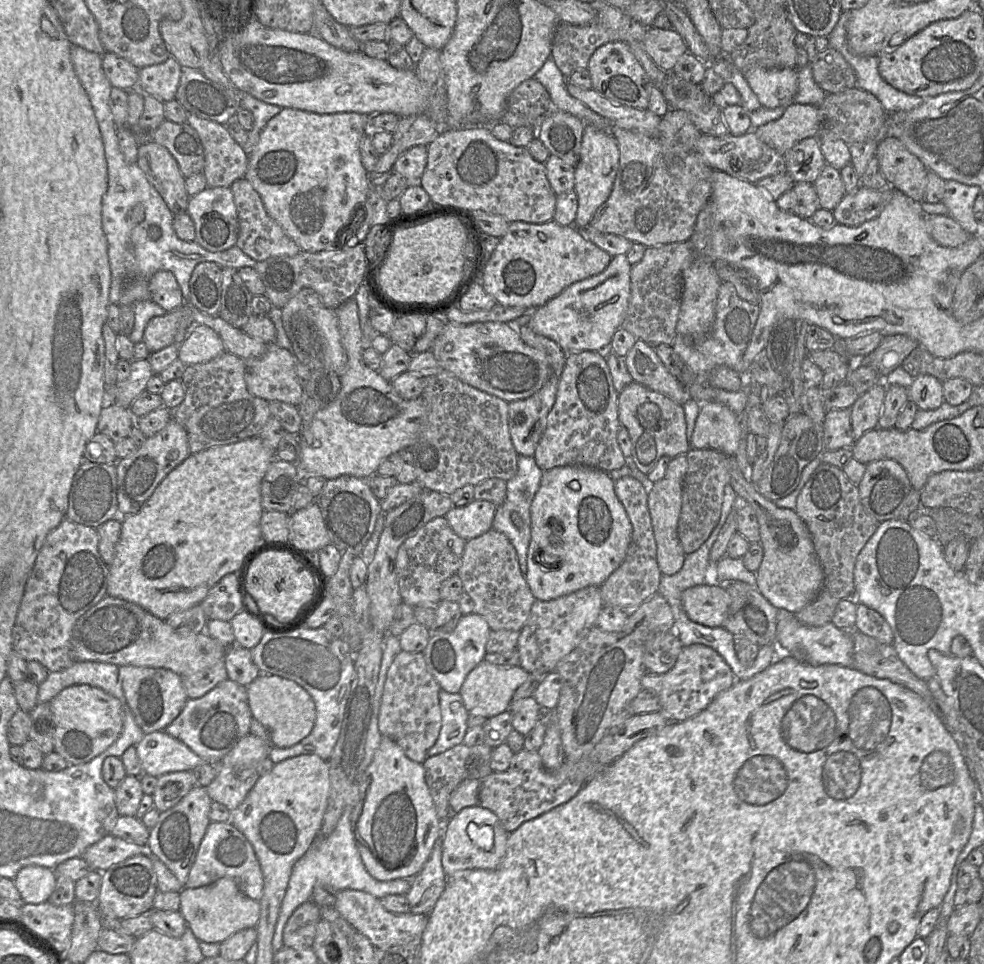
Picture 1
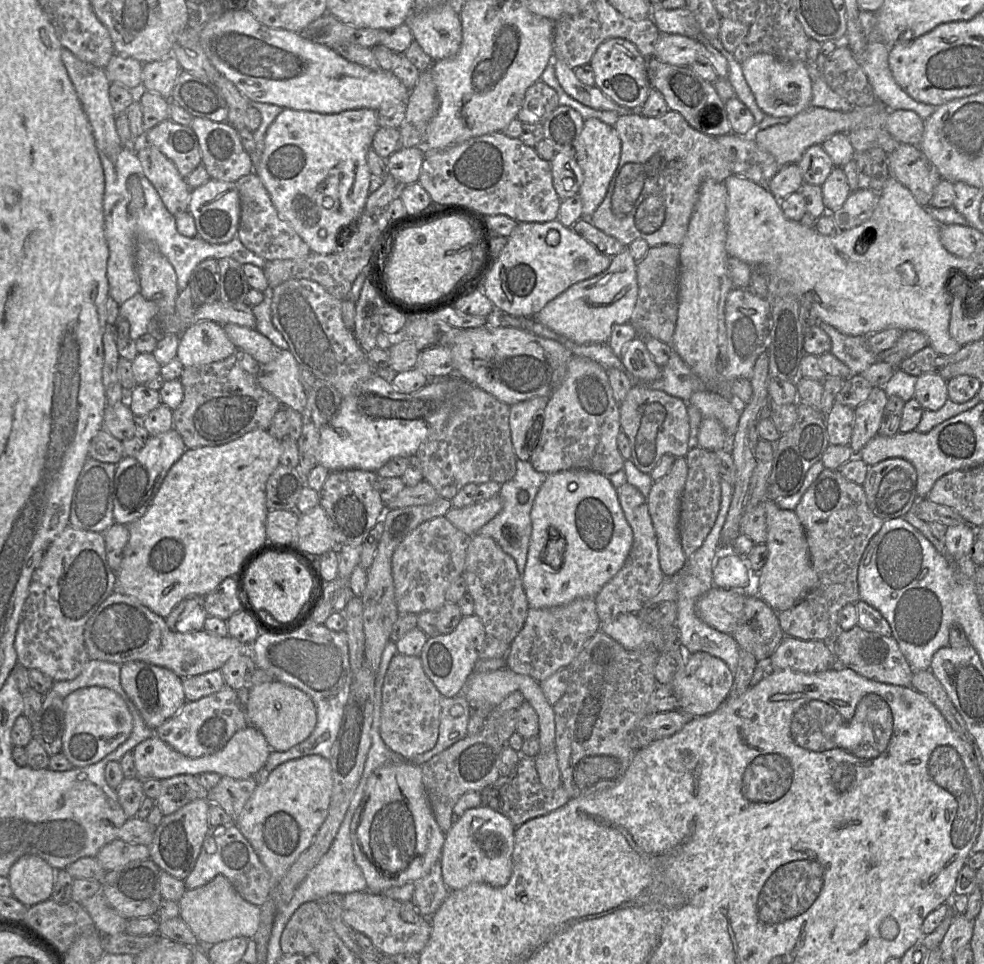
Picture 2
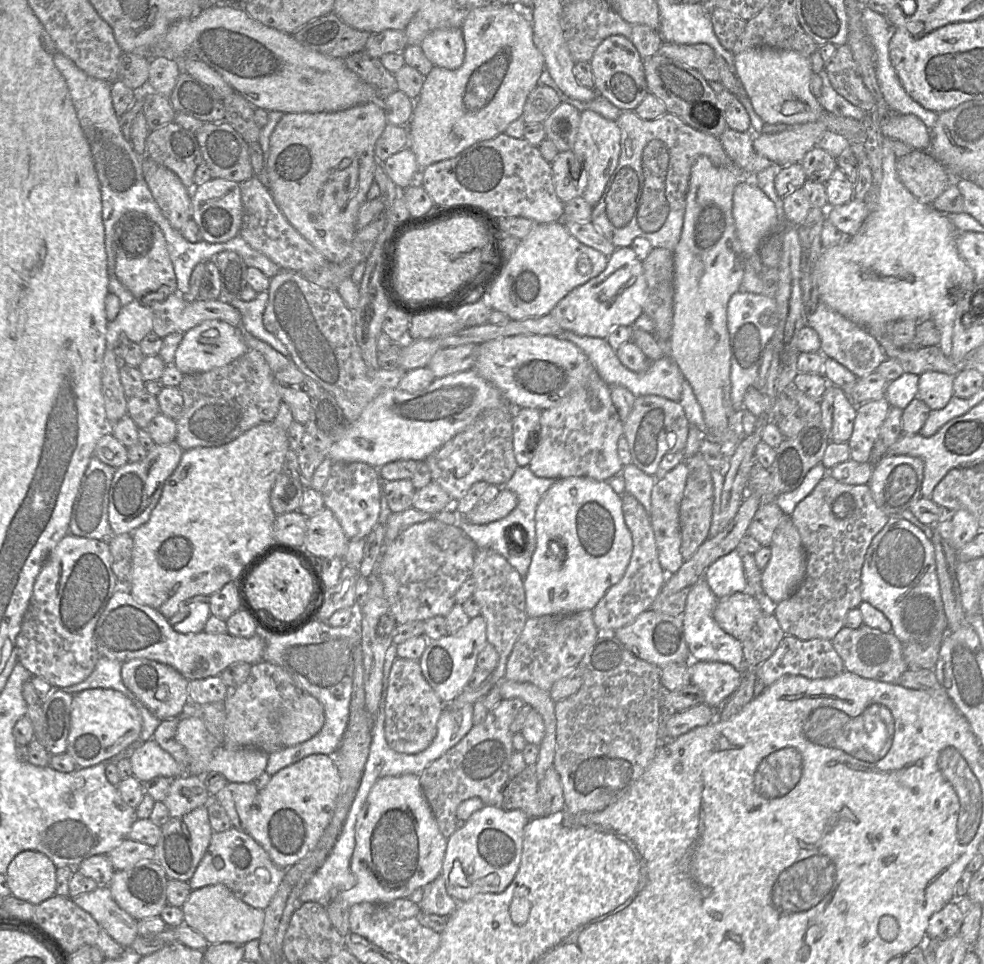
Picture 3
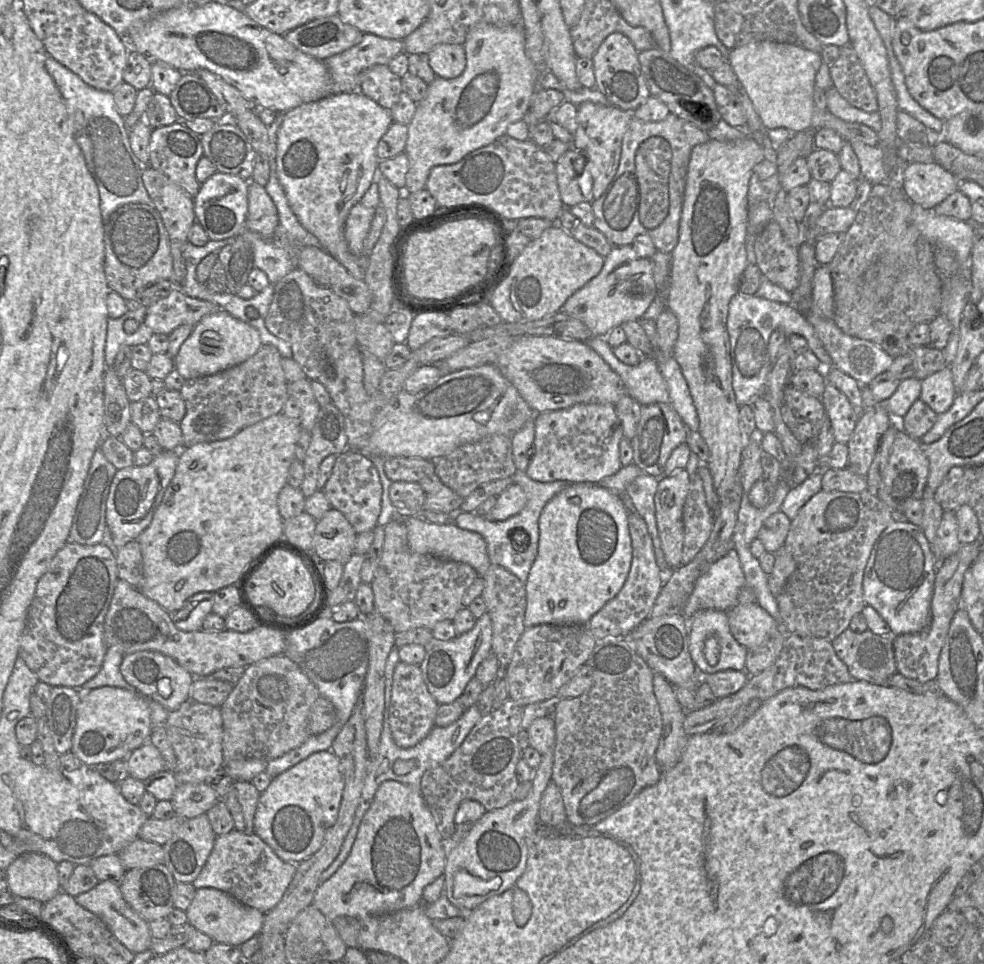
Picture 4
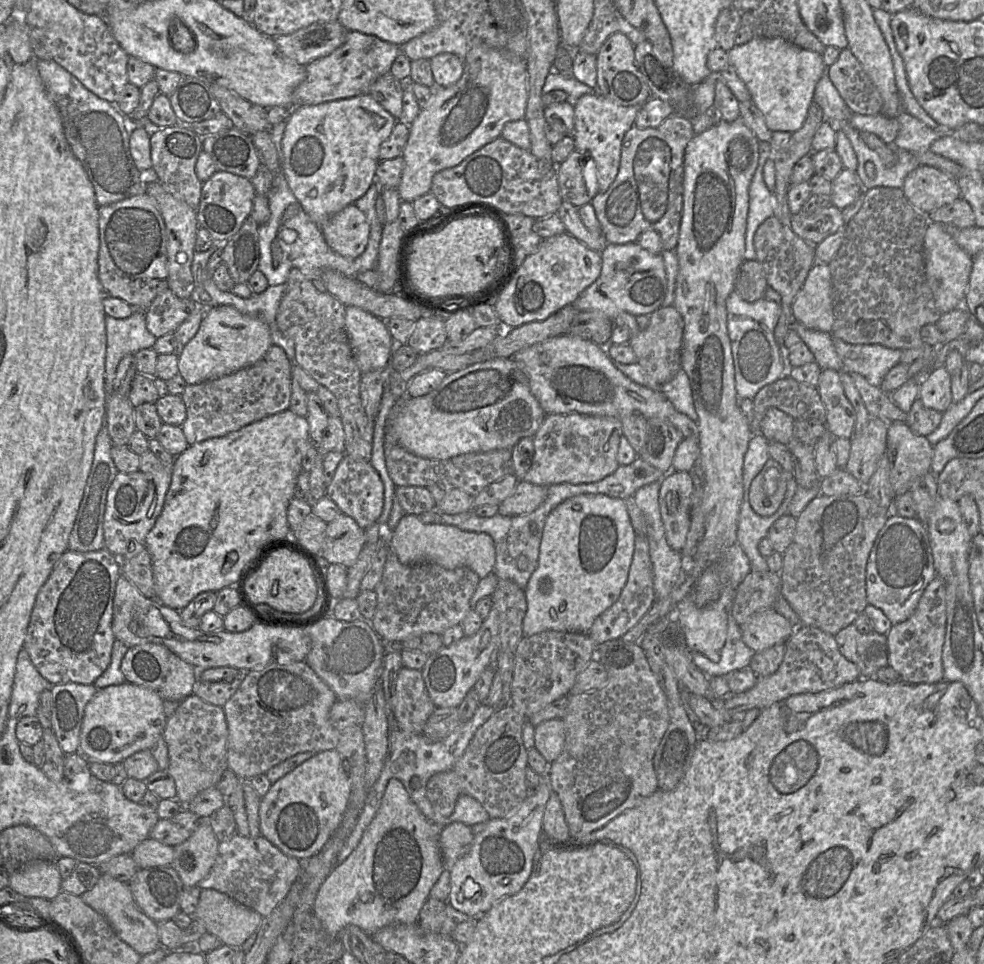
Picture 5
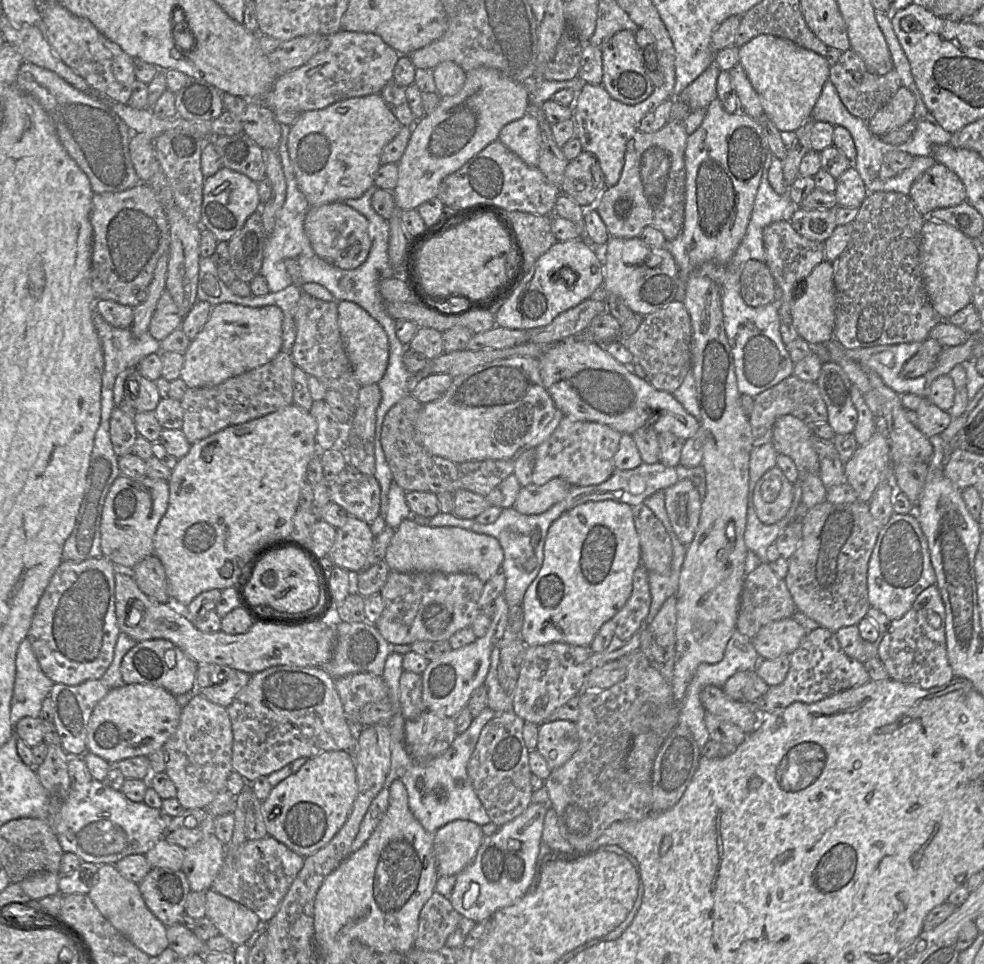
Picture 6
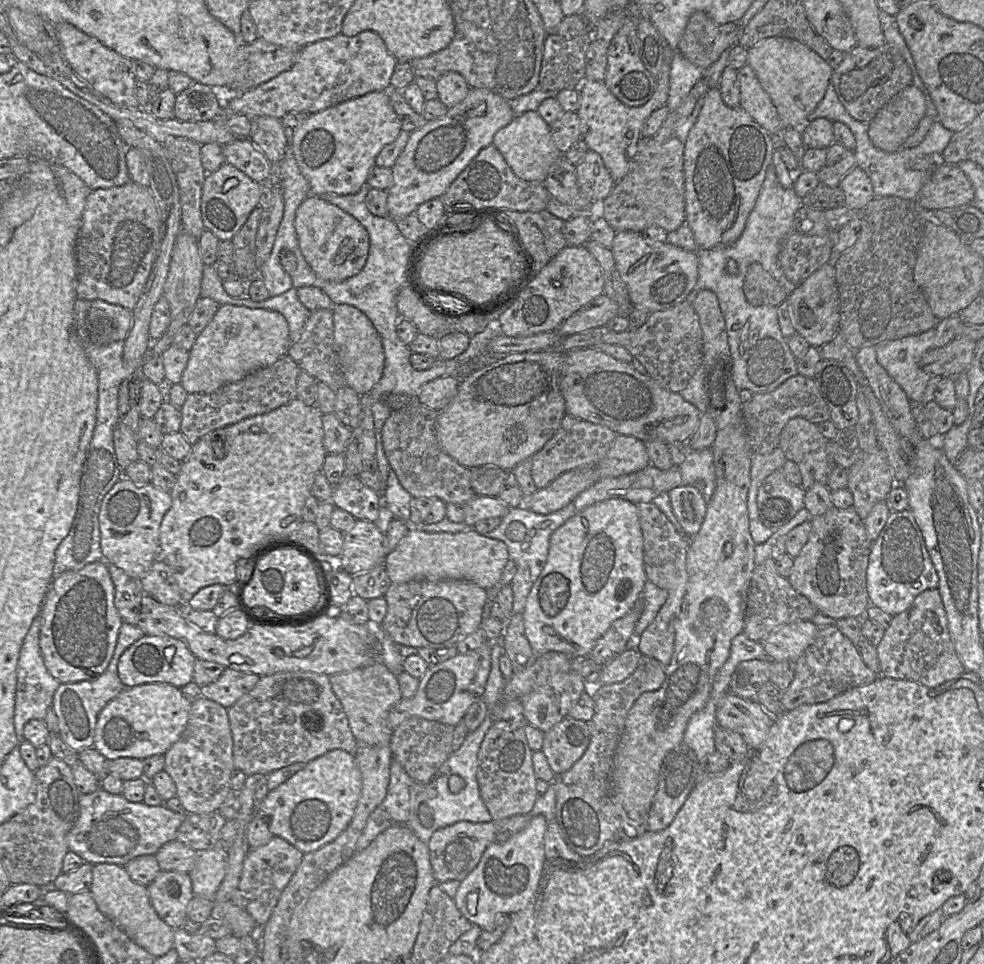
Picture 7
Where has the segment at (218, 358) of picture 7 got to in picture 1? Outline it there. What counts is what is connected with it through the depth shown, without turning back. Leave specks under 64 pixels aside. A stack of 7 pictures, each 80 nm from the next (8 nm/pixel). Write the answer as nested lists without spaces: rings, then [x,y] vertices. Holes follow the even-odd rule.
[[[195,324],[180,344],[178,358],[188,366],[207,362],[224,352],[222,340],[213,329],[203,324]]]

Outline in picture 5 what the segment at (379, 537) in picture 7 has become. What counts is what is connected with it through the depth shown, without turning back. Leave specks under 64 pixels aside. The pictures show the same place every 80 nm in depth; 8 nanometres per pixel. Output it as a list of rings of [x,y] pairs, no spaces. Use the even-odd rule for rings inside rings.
[[[340,513],[328,523],[326,536],[317,555],[330,564],[353,566],[366,545],[365,529],[361,528],[350,516]]]

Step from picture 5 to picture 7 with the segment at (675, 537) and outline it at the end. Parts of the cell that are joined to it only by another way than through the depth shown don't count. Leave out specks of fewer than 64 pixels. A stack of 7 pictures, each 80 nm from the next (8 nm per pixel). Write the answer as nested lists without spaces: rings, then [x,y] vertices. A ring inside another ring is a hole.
[[[681,485],[668,492],[673,512],[687,536],[697,534],[704,521],[707,503],[691,485]]]

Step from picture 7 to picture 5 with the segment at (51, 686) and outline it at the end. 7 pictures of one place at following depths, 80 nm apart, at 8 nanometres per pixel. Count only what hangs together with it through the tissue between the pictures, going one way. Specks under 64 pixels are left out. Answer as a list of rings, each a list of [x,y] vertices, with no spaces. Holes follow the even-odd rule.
[[[23,647],[19,654],[20,678],[17,678],[15,696],[10,711],[10,716],[15,716],[15,720],[20,720],[24,716],[36,716],[41,693],[51,687],[50,683],[36,669]]]

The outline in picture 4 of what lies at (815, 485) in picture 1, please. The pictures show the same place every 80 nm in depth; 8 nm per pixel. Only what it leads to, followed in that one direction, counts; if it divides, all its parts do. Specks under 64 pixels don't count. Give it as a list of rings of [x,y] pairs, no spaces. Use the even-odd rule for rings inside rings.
[[[867,489],[858,493],[820,490],[801,507],[795,518],[791,520],[790,529],[784,544],[791,551],[796,567],[788,578],[783,591],[776,597],[781,618],[778,622],[781,623],[782,629],[787,634],[797,634],[802,637],[819,637],[832,641],[845,629],[849,628],[853,616],[861,614],[862,609],[867,605],[863,599],[863,575],[873,544],[892,521],[893,512],[877,497],[877,495],[871,494]]]

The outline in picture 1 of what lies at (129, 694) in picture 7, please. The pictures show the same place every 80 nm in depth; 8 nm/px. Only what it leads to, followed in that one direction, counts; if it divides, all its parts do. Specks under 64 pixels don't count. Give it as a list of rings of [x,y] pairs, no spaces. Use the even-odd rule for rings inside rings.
[[[73,685],[62,690],[50,702],[55,725],[54,751],[69,765],[84,764],[109,748],[123,728],[123,711],[119,700],[90,685]]]

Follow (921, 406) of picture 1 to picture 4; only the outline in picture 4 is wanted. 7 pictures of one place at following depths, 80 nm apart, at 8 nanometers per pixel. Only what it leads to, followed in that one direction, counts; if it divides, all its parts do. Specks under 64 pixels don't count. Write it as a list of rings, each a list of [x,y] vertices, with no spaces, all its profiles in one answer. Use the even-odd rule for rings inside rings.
[[[949,366],[921,380],[919,399],[936,414],[946,412],[951,407],[956,395],[957,390],[953,384]]]

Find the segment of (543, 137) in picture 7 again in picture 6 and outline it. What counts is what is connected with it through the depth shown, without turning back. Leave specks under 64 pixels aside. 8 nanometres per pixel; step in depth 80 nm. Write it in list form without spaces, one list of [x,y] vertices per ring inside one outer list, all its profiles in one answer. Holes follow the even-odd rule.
[[[526,113],[522,118],[508,123],[501,129],[498,140],[526,164],[538,167],[540,131],[534,116]]]

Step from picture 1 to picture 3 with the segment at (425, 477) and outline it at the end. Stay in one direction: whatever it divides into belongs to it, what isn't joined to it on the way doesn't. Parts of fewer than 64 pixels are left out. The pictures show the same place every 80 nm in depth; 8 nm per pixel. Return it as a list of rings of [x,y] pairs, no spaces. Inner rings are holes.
[[[509,410],[486,411],[425,459],[432,481],[439,484],[454,501],[464,497],[477,482],[487,482],[499,487],[505,485],[518,467],[513,450],[512,420],[513,413]]]

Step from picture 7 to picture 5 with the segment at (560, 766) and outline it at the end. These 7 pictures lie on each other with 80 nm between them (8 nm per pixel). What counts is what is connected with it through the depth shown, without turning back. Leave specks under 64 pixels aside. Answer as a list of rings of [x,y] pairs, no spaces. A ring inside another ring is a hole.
[[[561,719],[544,721],[535,727],[534,748],[549,764],[561,754],[565,743],[565,733],[565,724]]]

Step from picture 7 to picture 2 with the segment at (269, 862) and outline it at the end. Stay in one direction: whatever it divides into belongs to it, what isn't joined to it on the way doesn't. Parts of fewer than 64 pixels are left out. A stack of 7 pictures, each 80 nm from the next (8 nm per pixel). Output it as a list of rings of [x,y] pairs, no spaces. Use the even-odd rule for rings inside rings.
[[[235,824],[210,827],[195,866],[184,883],[187,890],[195,889],[209,883],[217,875],[227,877],[246,901],[259,907],[272,891],[273,879],[270,873]]]

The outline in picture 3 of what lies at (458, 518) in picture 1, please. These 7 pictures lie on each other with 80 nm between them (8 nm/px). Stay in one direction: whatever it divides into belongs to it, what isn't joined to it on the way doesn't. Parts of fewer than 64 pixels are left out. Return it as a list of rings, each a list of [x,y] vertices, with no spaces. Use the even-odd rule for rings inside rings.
[[[500,488],[498,496],[485,506],[476,506],[463,517],[468,522],[476,525],[488,524],[506,517],[516,507],[517,496],[510,490]]]

